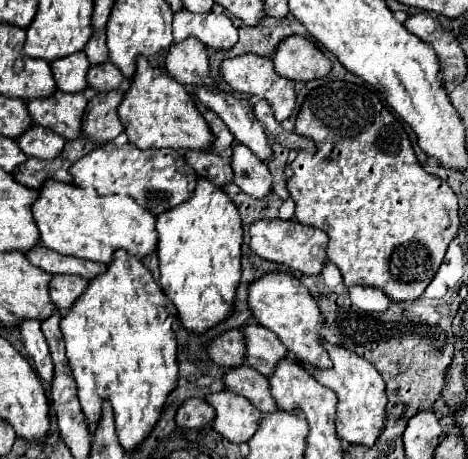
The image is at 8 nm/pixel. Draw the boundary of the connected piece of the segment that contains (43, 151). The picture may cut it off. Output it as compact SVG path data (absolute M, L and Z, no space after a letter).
M30 127L24 135L20 135L18 145L28 157L36 159L54 159L64 149L64 139L44 127Z

